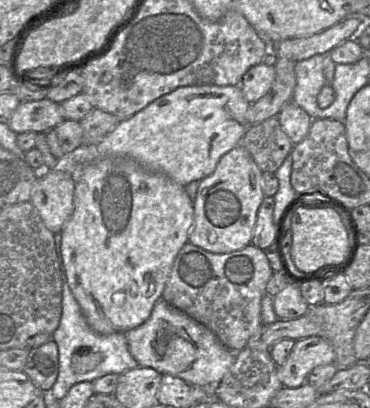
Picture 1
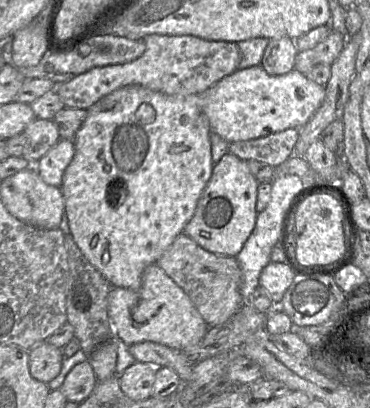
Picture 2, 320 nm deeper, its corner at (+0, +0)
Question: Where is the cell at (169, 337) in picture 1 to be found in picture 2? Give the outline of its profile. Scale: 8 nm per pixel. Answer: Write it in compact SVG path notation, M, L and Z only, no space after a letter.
M157 263L145 268L138 290L111 287L108 295L108 317L115 337L128 346L151 341L185 351L199 344L209 329L188 295Z

